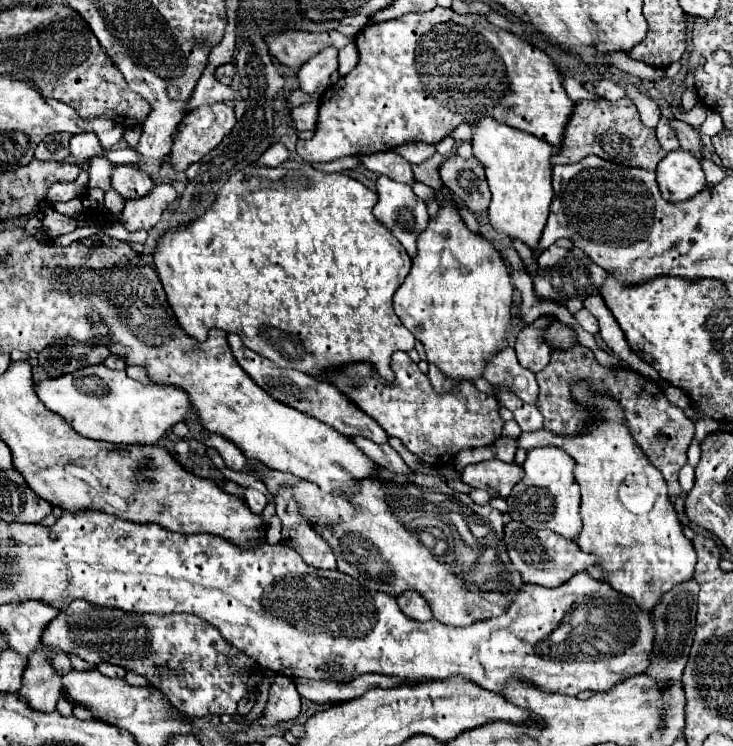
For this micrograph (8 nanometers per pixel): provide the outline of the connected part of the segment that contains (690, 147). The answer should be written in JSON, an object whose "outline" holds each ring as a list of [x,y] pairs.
{"outline":[[[670,120],[670,124],[672,124],[672,128],[676,130],[676,136],[678,136],[678,140],[680,140],[680,146],[682,146],[684,150],[692,152],[698,160],[702,160],[704,154],[702,154],[702,140],[700,140],[698,130],[692,128],[690,124],[682,122],[682,120]]]}

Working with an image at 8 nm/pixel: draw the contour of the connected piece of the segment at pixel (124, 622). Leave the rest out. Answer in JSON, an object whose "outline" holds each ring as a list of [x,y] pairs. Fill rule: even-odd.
{"outline":[[[74,600],[56,620],[50,620],[44,630],[44,644],[52,644],[60,652],[76,654],[92,664],[110,662],[138,672],[164,692],[174,708],[192,718],[238,714],[238,702],[266,678],[266,668],[242,650],[232,648],[212,624],[192,614],[140,616]]]}

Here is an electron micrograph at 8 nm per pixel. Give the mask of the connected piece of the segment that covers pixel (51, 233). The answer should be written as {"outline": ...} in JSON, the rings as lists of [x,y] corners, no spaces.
{"outline":[[[51,207],[44,210],[42,219],[43,230],[50,238],[72,232],[77,227],[77,221],[56,212]]]}

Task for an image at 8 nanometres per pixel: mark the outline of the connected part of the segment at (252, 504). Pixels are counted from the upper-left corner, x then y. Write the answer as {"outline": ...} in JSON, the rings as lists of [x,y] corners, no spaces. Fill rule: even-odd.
{"outline":[[[244,488],[244,500],[248,504],[248,508],[254,512],[254,514],[262,514],[264,506],[268,504],[268,498],[258,492],[258,490],[252,490],[252,488]]]}

